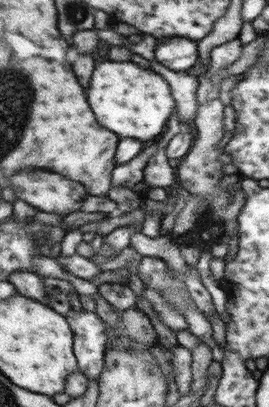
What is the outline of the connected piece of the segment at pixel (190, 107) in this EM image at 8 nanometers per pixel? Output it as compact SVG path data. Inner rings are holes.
M155 60L148 61L151 70L160 72L168 84L172 84L172 96L176 96L176 110L178 110L178 122L192 125L196 118L196 88L198 86L197 76L187 74L186 71L174 72Z

